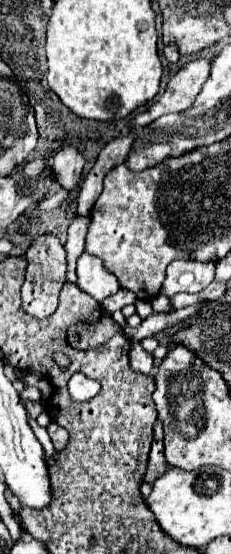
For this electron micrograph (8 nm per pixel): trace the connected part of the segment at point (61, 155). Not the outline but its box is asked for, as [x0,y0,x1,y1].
[49,147,84,193]

